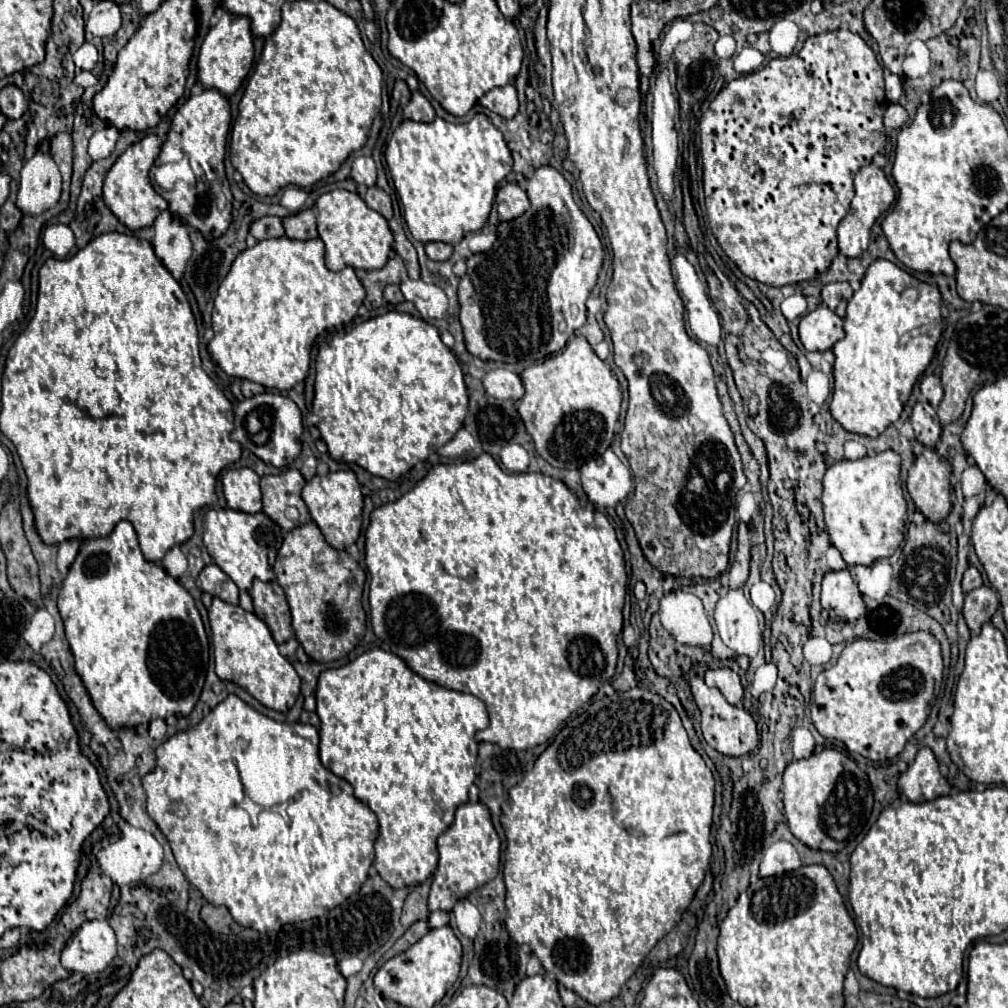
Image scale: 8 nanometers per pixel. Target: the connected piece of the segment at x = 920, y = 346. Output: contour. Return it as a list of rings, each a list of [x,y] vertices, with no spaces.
[[[876,260],[858,292],[848,302],[844,332],[846,336],[838,340],[832,350],[836,356],[834,362],[834,396],[830,402],[830,414],[836,422],[842,424],[844,430],[862,434],[868,438],[878,438],[892,422],[896,422],[902,414],[906,400],[912,394],[912,386],[928,368],[936,344],[942,336],[942,316],[940,316],[940,292],[936,286],[918,282],[906,270],[898,268],[888,260]]]

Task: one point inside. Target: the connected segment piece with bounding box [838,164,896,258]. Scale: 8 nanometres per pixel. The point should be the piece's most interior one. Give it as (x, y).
(874, 195)

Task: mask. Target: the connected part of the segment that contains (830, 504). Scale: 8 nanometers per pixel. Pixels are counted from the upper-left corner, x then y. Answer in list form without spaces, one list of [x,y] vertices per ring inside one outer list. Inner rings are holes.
[[[886,450],[876,456],[864,456],[854,462],[852,460],[836,462],[826,470],[824,476],[822,506],[824,506],[824,520],[828,526],[830,542],[840,550],[848,566],[856,566],[856,564],[870,566],[878,558],[892,556],[904,538],[902,530],[904,530],[904,514],[906,514],[906,500],[902,496],[902,484],[900,484],[900,456],[894,450]]]

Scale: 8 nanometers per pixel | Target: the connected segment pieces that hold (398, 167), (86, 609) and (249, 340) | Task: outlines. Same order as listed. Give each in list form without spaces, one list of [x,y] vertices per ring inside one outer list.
[[[476,114],[466,124],[452,124],[436,118],[430,124],[404,120],[392,134],[386,148],[386,164],[396,186],[396,194],[404,206],[404,220],[418,242],[458,244],[466,234],[480,230],[492,210],[498,184],[512,170],[512,154],[492,122],[484,114]]]
[[[118,522],[106,538],[82,542],[62,582],[58,610],[66,626],[74,668],[98,714],[112,730],[192,712],[208,668],[204,624],[182,584],[168,576],[162,566],[144,560],[130,522]]]
[[[320,238],[262,240],[238,254],[218,288],[212,311],[214,338],[208,352],[228,376],[290,390],[308,374],[310,348],[316,336],[334,324],[352,320],[364,296],[354,268],[346,266],[340,272],[326,268]]]

